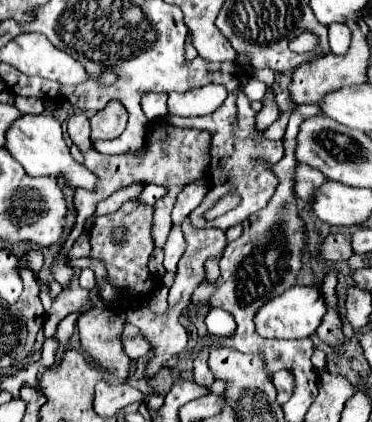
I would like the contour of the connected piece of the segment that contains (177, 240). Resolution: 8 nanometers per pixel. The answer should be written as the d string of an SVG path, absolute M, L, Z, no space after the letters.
M172 227L170 237L168 237L166 245L164 245L164 269L168 273L176 271L176 263L182 257L184 247L186 247L186 243L184 243L184 237L182 237L182 229L180 227Z

